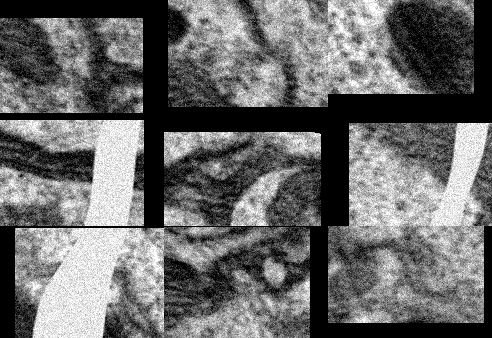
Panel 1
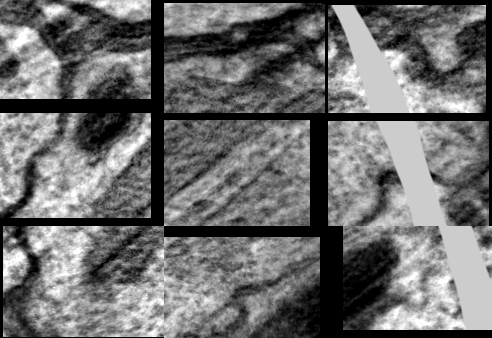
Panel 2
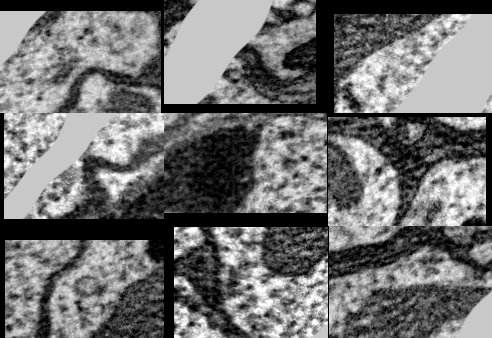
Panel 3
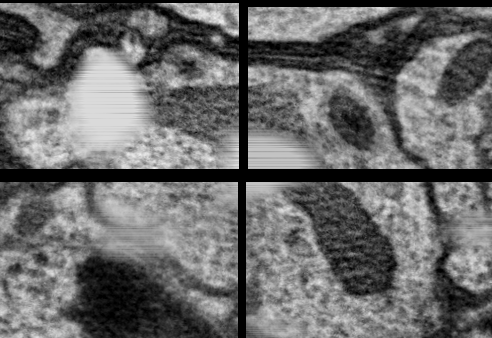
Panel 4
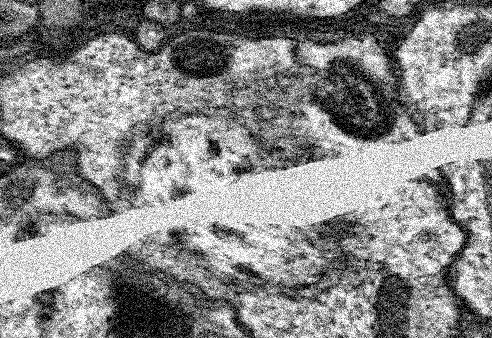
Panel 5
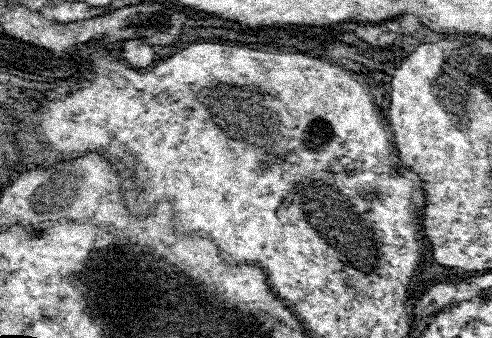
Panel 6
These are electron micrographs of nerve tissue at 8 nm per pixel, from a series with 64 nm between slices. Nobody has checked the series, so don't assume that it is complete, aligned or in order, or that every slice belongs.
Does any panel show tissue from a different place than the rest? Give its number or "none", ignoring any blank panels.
none

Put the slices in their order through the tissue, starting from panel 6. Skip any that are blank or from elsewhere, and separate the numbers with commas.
6, 1, 3, 4, 2, 5

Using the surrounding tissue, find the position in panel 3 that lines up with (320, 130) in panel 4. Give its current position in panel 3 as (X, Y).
(461, 220)

